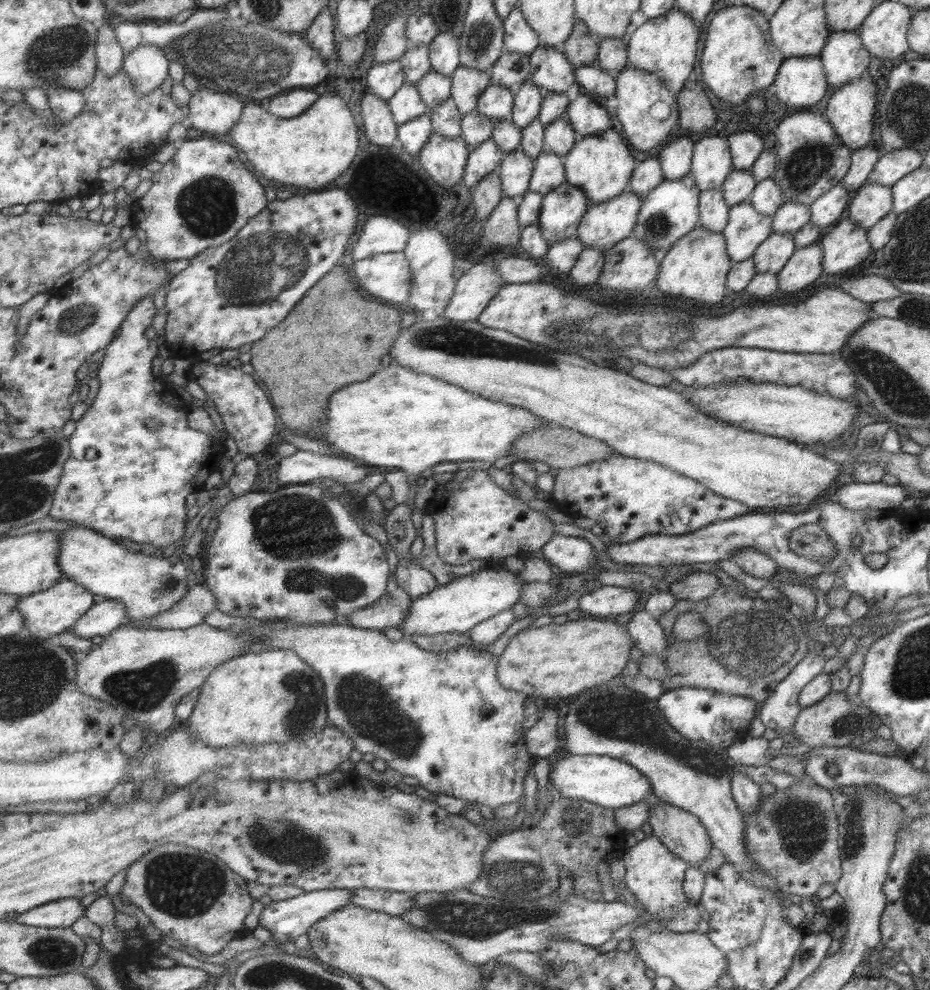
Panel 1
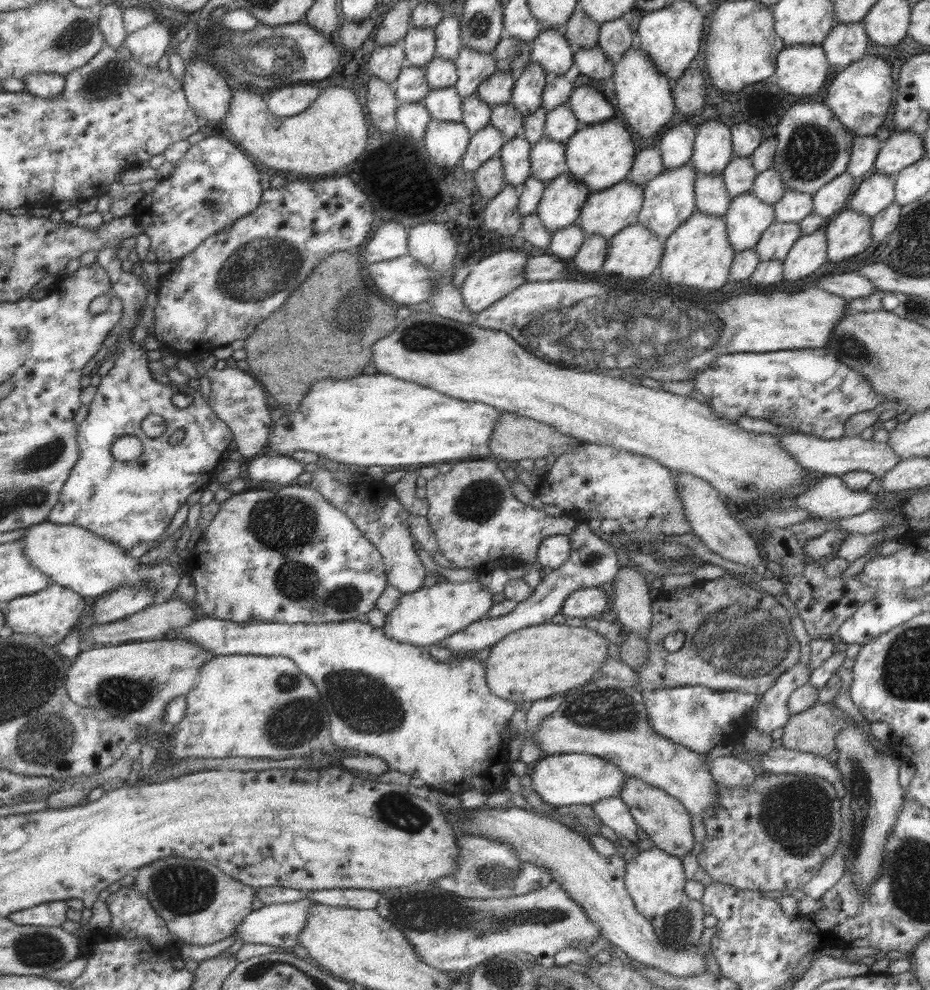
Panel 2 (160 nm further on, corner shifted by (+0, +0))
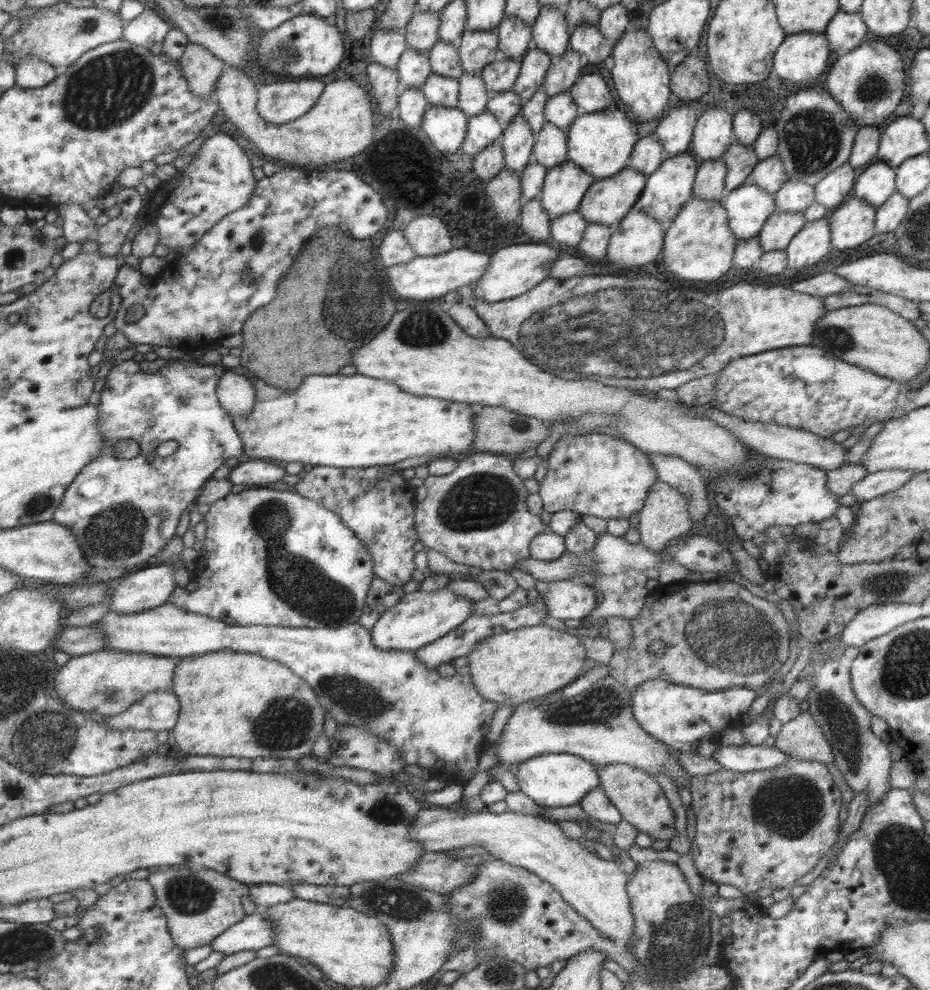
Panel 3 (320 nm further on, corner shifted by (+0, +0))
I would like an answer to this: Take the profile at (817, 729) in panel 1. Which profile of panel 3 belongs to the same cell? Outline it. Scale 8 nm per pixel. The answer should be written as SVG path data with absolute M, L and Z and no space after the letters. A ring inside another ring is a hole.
M807 711L782 724L774 738L774 747L792 758L832 763L831 747Z

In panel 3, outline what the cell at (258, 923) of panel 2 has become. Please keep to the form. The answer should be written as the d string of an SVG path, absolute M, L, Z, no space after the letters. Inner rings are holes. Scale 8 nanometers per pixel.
M260 909L251 914L245 914L244 917L235 924L226 928L221 934L218 934L209 943L213 952L221 952L223 956L233 954L242 950L257 950L263 946L269 946L274 939L274 924L269 922L264 916L260 915Z

